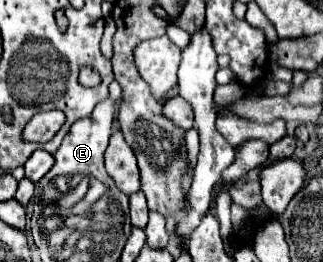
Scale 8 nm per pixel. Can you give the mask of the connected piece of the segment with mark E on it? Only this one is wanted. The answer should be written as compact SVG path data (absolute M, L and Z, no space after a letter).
M114 80L109 85L109 98L105 98L103 102L99 102L93 110L93 114L89 118L83 118L81 122L75 122L69 130L69 134L63 138L59 150L53 154L55 156L55 166L49 170L49 174L46 174L38 183L39 186L47 186L57 176L69 176L69 174L85 174L85 176L93 176L97 180L101 180L103 184L107 184L108 188L118 193L115 187L113 178L107 174L105 166L103 166L103 152L105 152L105 146L109 142L109 136L112 133L112 124L115 118L115 104L117 100L122 97L122 88L120 84Z

